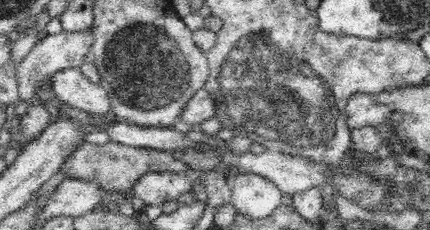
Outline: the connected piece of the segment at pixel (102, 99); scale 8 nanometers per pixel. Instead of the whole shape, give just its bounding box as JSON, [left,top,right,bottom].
[51,67,115,120]

